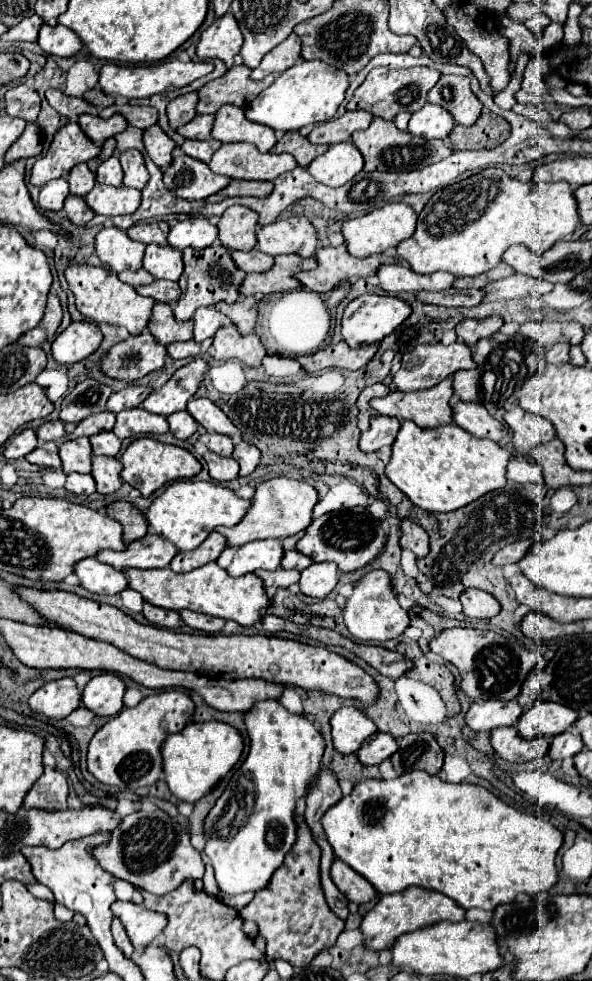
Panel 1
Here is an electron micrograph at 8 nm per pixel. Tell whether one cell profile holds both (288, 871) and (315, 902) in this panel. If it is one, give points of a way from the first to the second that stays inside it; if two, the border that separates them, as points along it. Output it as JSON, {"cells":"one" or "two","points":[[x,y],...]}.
{"cells":"one","points":[[301,883]]}

